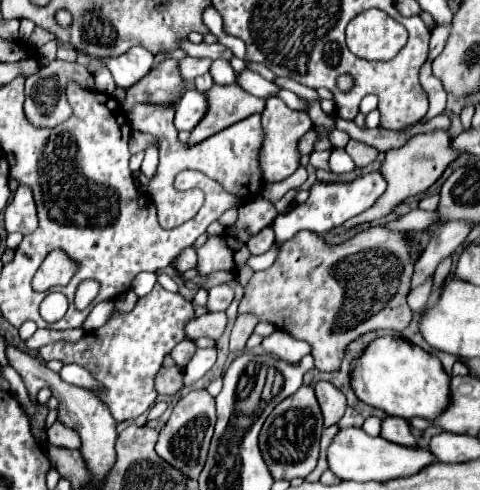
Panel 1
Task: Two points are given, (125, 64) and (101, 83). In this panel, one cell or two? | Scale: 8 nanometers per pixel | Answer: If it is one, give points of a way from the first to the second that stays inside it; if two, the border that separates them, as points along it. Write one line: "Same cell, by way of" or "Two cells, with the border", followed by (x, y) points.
Two cells, with the border (105, 65), (109, 69), (109, 72), (112, 74), (113, 80), (115, 81), (117, 87)

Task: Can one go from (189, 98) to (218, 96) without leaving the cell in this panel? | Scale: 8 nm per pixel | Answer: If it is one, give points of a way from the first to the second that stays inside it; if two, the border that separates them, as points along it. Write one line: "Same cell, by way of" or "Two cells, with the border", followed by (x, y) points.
Two cells, with the border (191, 132), (192, 129), (196, 128), (196, 125), (200, 124), (200, 121), (204, 120), (204, 117), (207, 117), (210, 104), (206, 94)

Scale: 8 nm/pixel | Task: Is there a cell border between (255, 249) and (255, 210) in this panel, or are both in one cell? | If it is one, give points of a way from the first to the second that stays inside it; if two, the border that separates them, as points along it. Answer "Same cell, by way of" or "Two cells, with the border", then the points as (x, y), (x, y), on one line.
Two cells, with the border (246, 242), (248, 242), (248, 239), (250, 239), (250, 237), (253, 237), (256, 233), (258, 233), (258, 231), (261, 231), (264, 227), (273, 224)

